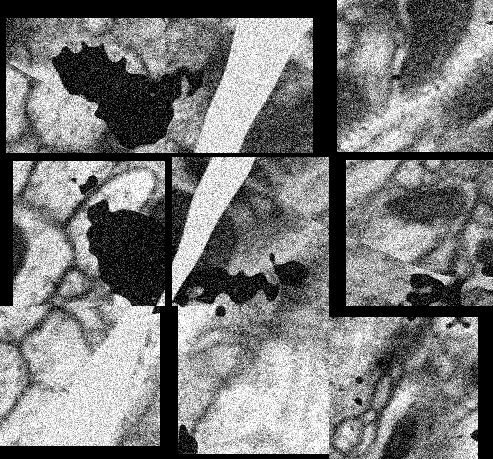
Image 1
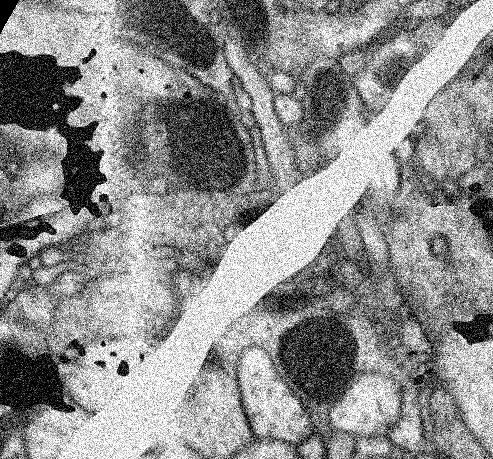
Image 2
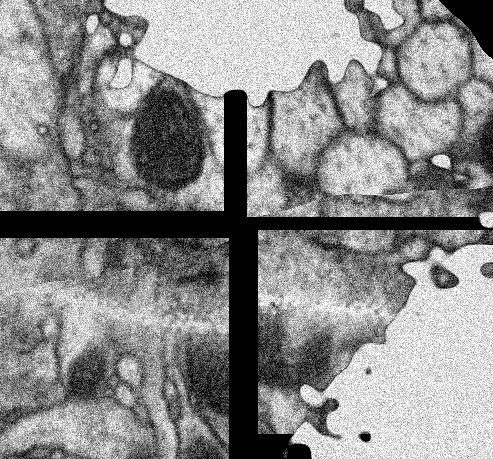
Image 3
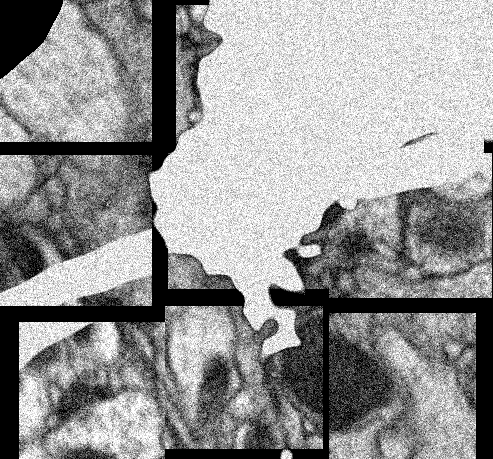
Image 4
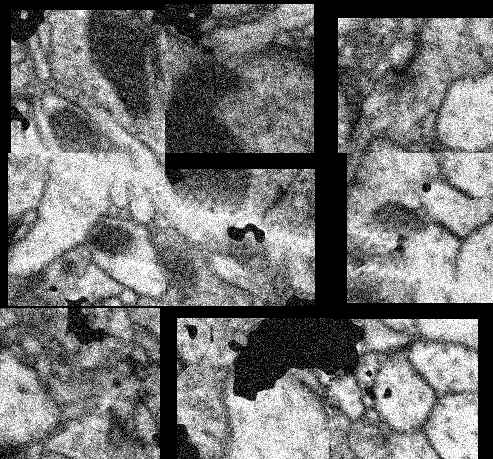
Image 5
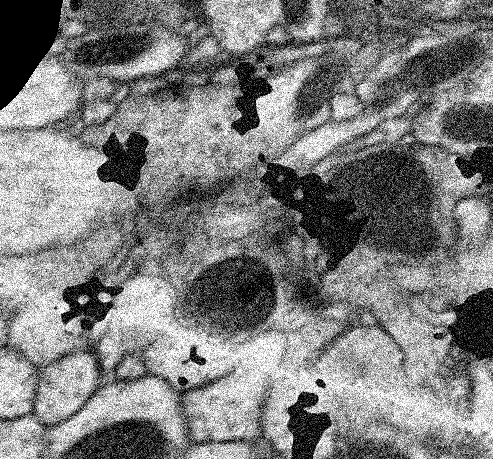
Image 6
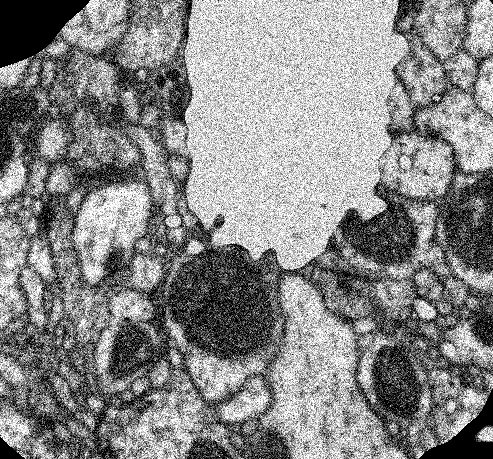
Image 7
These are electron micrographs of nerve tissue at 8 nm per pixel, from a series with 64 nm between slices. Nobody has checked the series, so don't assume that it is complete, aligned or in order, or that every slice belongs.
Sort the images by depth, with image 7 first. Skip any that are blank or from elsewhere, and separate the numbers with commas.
7, 4, 6, 1, 2, 3, 5

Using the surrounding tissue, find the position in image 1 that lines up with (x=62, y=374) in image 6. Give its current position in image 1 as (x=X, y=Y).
(x=21, y=323)

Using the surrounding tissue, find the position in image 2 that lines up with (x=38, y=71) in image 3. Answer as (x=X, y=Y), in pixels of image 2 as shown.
(x=460, y=388)

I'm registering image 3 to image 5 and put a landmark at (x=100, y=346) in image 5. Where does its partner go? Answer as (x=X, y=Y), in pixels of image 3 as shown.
(x=3, y=310)

